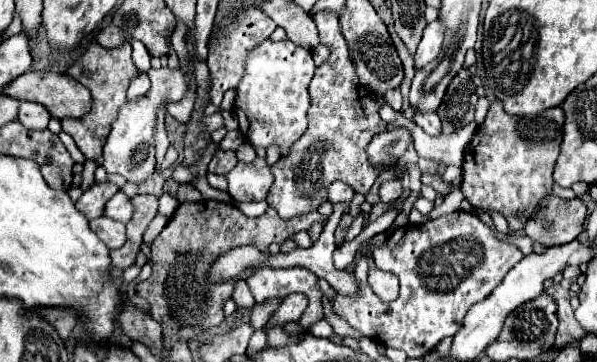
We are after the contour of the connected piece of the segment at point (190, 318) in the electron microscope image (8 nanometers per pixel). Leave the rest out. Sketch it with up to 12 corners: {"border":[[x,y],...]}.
{"border":[[180,204],[136,284],[166,346],[224,320],[234,282],[208,282],[216,256],[266,252],[316,222],[272,208]]}

